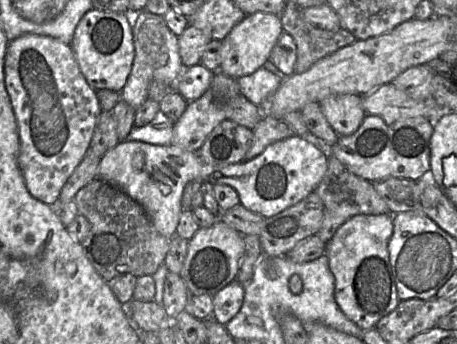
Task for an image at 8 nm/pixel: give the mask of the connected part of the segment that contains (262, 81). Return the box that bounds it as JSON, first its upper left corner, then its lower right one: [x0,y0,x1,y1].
[237,67,283,106]

